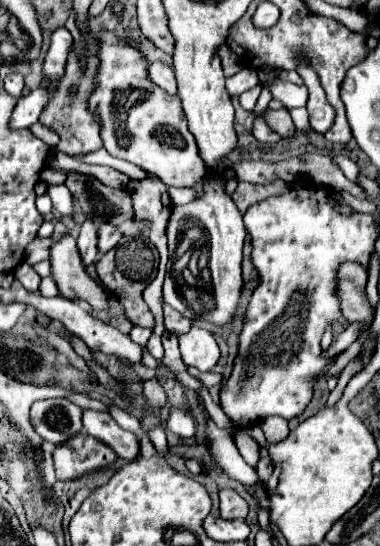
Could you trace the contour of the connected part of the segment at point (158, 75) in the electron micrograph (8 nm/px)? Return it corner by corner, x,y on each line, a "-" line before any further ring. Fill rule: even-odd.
149,64
147,72
149,72
149,80
155,82
157,86
161,86
163,90
167,90
169,94
177,92
175,76
173,76
173,70
169,66
165,66
165,64

